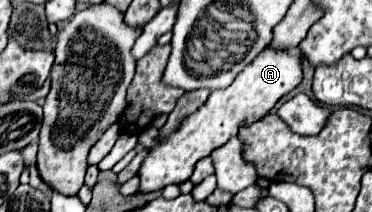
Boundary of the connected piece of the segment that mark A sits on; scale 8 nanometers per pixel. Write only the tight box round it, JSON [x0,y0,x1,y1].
[138,49,302,191]

